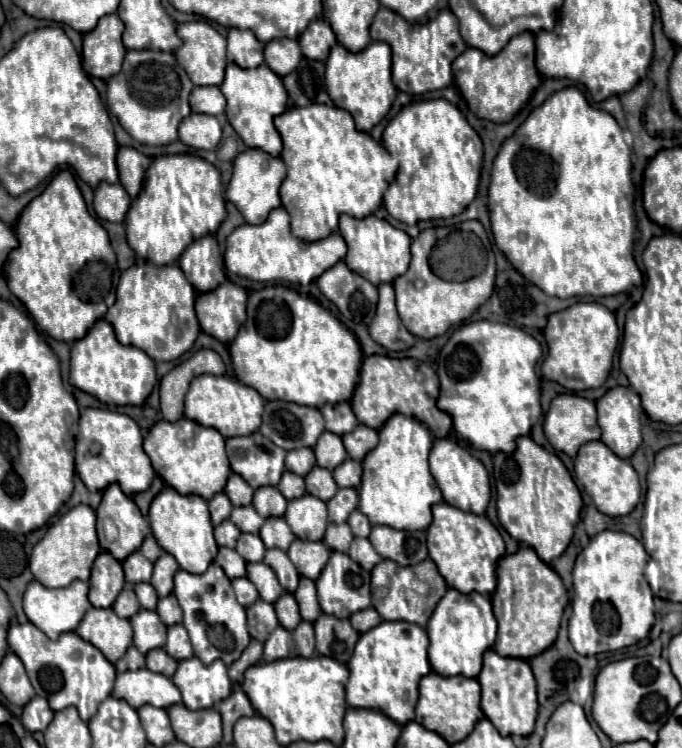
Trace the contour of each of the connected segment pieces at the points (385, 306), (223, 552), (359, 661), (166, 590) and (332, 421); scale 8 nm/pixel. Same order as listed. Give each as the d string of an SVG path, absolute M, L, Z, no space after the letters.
M379 284L379 302L375 318L369 324L371 338L391 352L409 350L415 342L415 336L407 332L403 322L399 320L395 308L395 290L391 284Z
M219 548L215 564L219 564L229 578L239 578L245 574L247 562L233 548Z
M383 620L359 636L359 644L349 660L349 682L345 684L347 704L351 708L383 708L391 720L405 724L413 720L419 680L431 672L427 658L429 638L425 628L411 622Z
M163 552L159 556L159 560L153 564L153 576L151 576L151 584L153 588L157 590L157 594L163 598L163 596L169 596L173 592L173 576L175 572L179 570L179 564L177 560Z
M337 402L337 404L325 404L321 408L323 418L325 418L325 430L335 432L339 436L351 432L351 428L357 426L355 414L351 412L349 402Z

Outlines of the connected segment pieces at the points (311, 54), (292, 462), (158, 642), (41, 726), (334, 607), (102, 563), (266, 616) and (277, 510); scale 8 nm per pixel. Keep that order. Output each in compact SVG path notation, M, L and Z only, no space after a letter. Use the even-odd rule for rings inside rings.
M313 20L297 40L301 44L305 58L321 60L321 62L327 60L327 52L337 42L327 20Z
M297 448L287 452L287 470L305 476L315 466L315 454L311 448Z
M141 608L129 620L133 626L133 644L139 648L139 652L147 654L151 648L163 648L167 626L159 620L157 612Z
M41 696L31 698L31 702L23 708L23 716L21 722L29 732L37 732L37 730L45 730L47 724L53 718L53 710L49 708L47 700Z
M331 552L327 566L317 578L321 610L339 618L371 606L371 590L363 580L361 566L343 552Z
M101 552L91 568L89 602L95 608L111 608L123 584L125 584L125 576L121 562L115 560L109 552Z
M261 598L255 604L251 604L247 608L247 626L249 626L251 638L255 638L259 642L265 642L267 636L279 626L273 604L269 604Z
M267 486L267 488L257 488L255 490L253 506L255 506L255 510L263 518L283 516L285 514L285 508L287 508L287 500L285 500L285 496L277 488Z

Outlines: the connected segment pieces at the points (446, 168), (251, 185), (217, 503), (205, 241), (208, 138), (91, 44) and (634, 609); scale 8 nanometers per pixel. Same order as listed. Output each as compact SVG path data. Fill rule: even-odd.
M439 98L439 100L421 100L421 102L413 102L413 104L405 106L405 108L403 108L403 110L401 110L401 112L399 112L399 114L387 124L387 128L385 128L381 140L377 142L379 142L381 146L385 146L385 148L389 150L389 154L397 160L395 180L389 184L387 192L383 192L383 200L381 200L381 206L387 208L387 212L389 212L395 220L413 226L413 224L417 224L421 221L447 219L451 218L451 216L455 216L455 214L461 214L461 212L473 202L473 198L475 198L475 194L477 194L477 184L479 184L481 158L483 158L483 142L481 142L479 134L469 126L469 122L463 118L463 114L457 110L457 106L453 106L451 102Z
M247 148L233 162L233 176L227 186L225 198L237 206L237 210L249 224L263 224L269 212L281 206L279 184L283 182L283 176L285 176L285 164L279 156L271 156L259 148Z
M223 492L215 494L209 500L209 512L211 512L213 524L221 524L223 520L227 520L231 514L231 508L233 508L233 504L231 504L231 500L227 500L227 496Z
M211 234L187 246L179 258L179 266L183 268L187 280L191 280L191 284L197 288L197 292L211 292L211 288L217 288L223 284L223 280L227 280L219 244Z
M191 114L179 124L179 140L193 148L213 150L221 140L221 124L215 116Z
M107 14L83 36L83 68L89 76L109 80L119 72L125 46L121 42L123 22L117 14Z
M603 530L575 560L572 570L574 594L571 599L569 640L581 656L613 652L643 640L653 622L653 594L643 576L647 552L643 544L625 532Z

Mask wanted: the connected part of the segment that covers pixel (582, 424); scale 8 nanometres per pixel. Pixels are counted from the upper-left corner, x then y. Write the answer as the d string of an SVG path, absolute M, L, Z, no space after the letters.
M577 394L555 396L545 414L543 430L555 450L575 458L581 444L601 438L595 402Z

